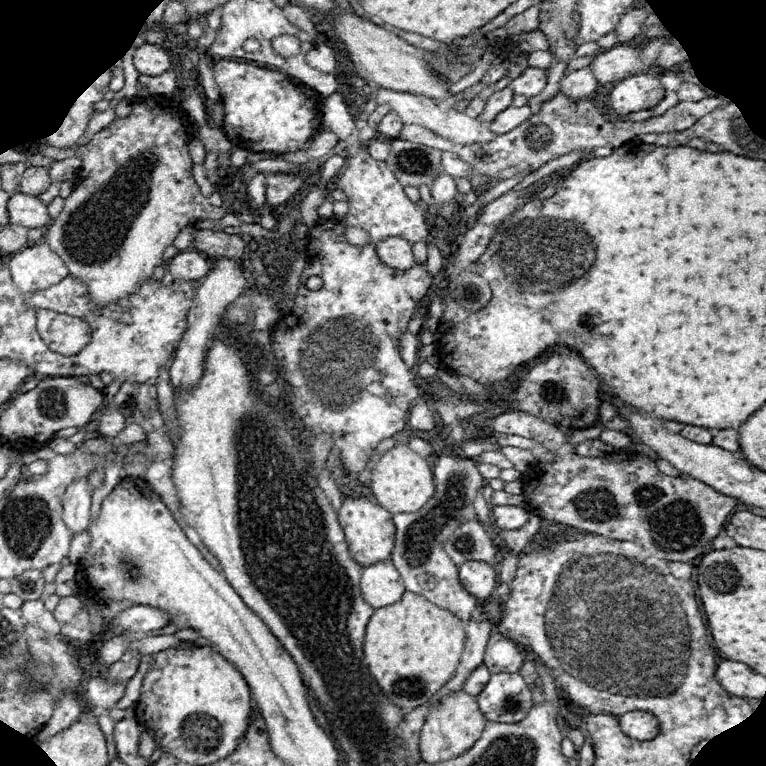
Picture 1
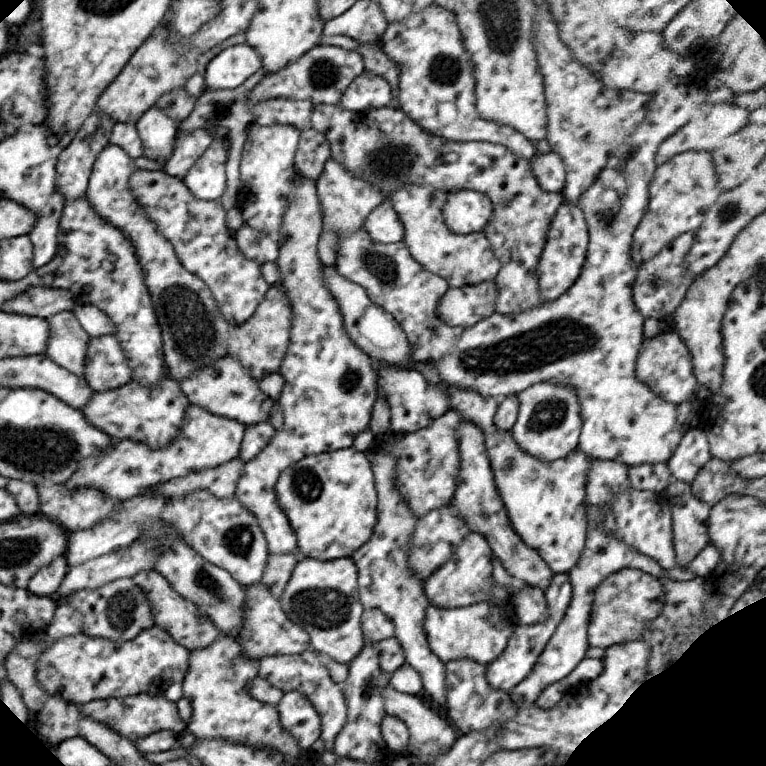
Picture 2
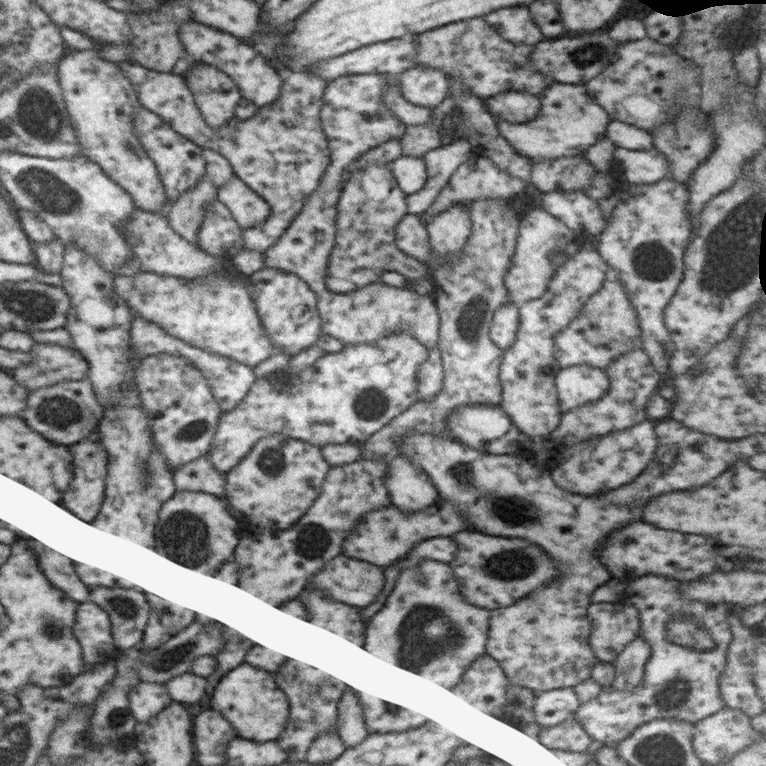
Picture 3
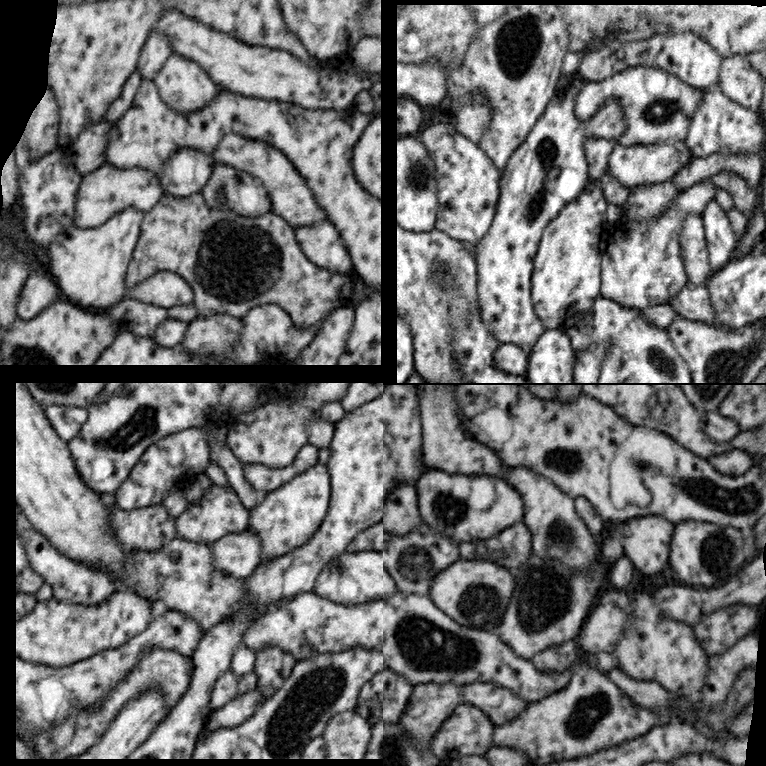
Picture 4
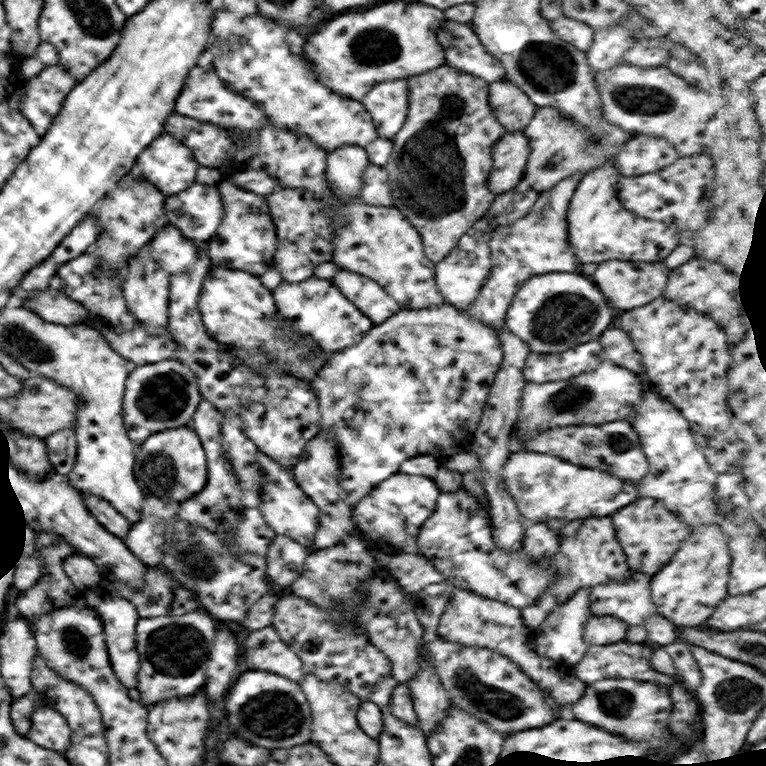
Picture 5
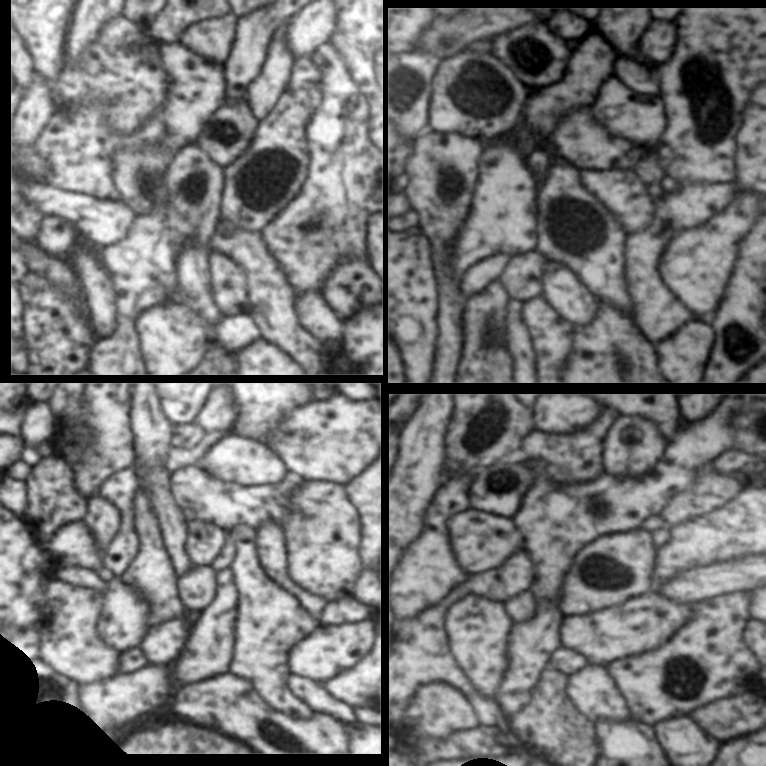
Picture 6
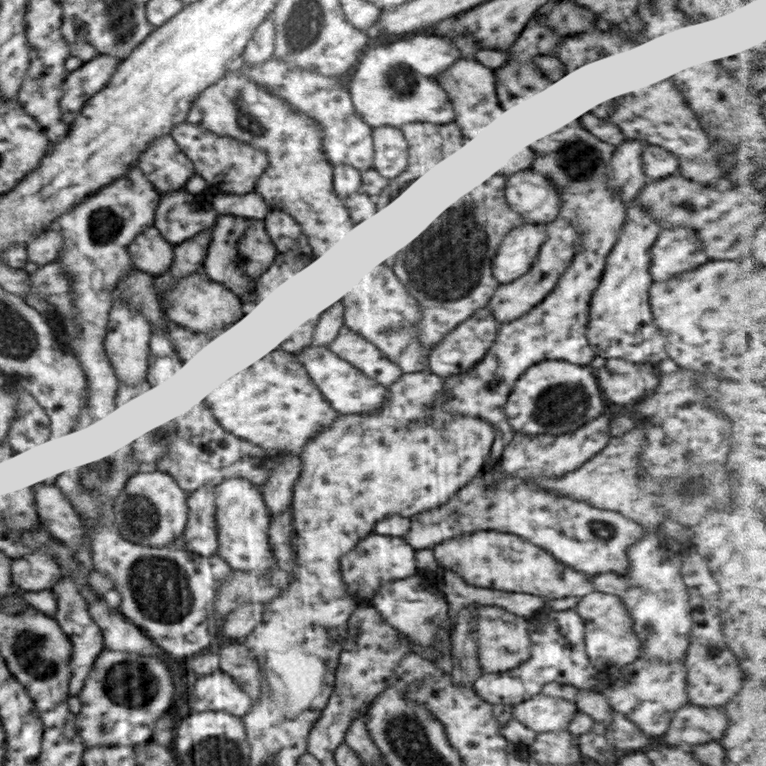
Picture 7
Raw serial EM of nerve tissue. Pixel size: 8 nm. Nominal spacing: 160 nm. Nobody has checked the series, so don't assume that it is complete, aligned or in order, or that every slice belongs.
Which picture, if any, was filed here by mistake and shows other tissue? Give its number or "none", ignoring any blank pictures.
1

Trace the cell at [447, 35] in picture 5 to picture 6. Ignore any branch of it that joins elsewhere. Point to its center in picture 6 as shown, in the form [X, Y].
[539, 58]

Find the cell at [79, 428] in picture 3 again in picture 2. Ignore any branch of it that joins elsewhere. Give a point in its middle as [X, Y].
[118, 609]

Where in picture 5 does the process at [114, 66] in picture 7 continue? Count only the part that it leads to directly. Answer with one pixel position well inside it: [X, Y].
[43, 95]

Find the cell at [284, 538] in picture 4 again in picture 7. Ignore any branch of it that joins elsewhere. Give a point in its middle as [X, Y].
[196, 302]

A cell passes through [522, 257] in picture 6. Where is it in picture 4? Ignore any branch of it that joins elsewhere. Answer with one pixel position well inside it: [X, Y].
[321, 242]

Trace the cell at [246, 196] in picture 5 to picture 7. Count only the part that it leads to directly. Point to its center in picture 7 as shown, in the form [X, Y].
[222, 264]

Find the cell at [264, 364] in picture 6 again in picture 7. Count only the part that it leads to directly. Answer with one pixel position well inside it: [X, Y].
[242, 518]

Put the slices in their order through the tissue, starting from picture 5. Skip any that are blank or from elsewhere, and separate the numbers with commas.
5, 7, 4, 3, 2, 6

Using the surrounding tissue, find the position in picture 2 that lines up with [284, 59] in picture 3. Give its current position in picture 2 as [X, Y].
[44, 185]

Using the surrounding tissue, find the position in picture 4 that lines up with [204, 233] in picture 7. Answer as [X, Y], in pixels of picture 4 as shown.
[241, 484]

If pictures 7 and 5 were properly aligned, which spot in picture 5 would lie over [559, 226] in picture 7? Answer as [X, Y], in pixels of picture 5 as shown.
[534, 136]

